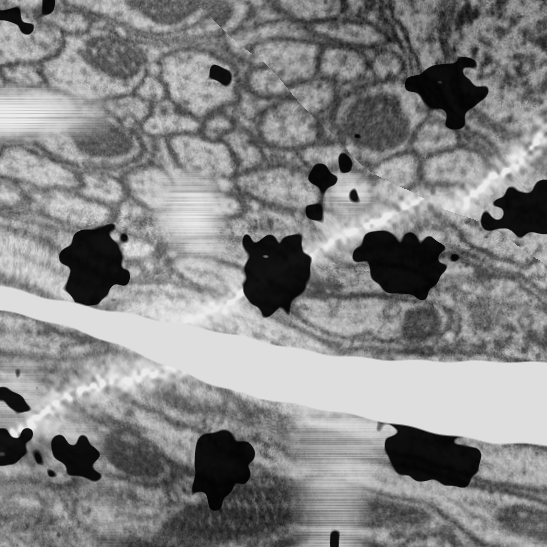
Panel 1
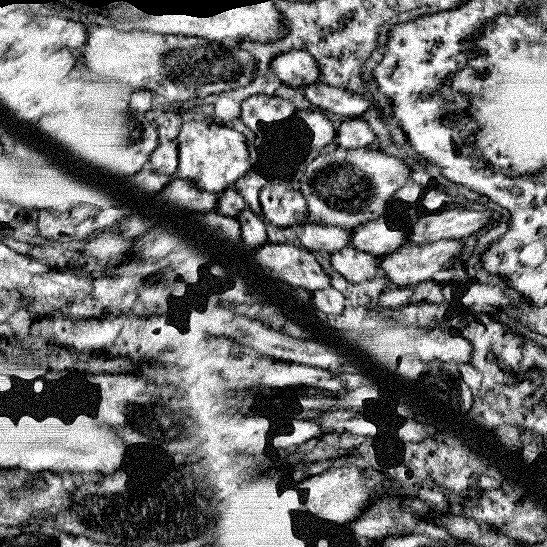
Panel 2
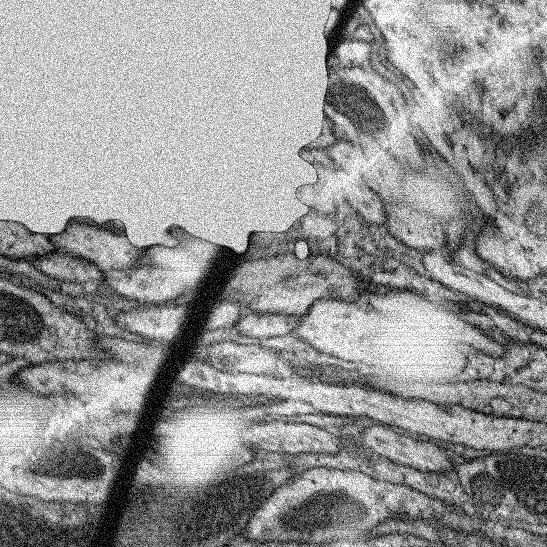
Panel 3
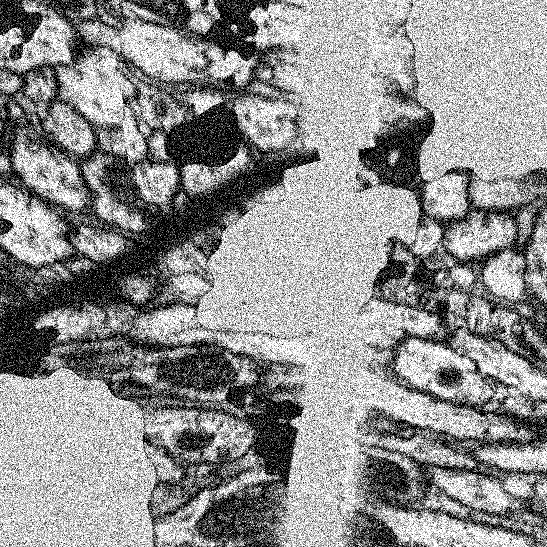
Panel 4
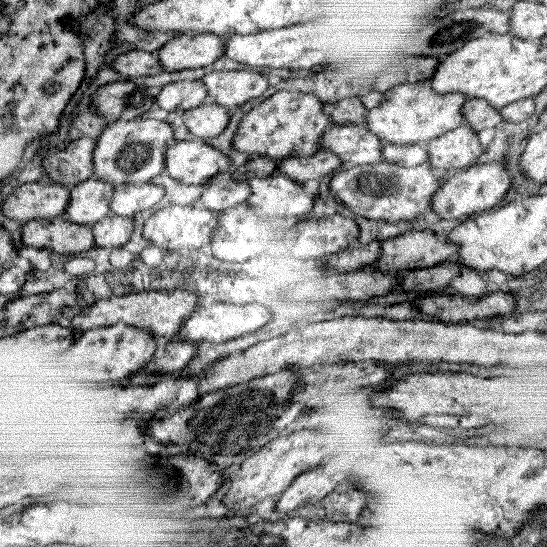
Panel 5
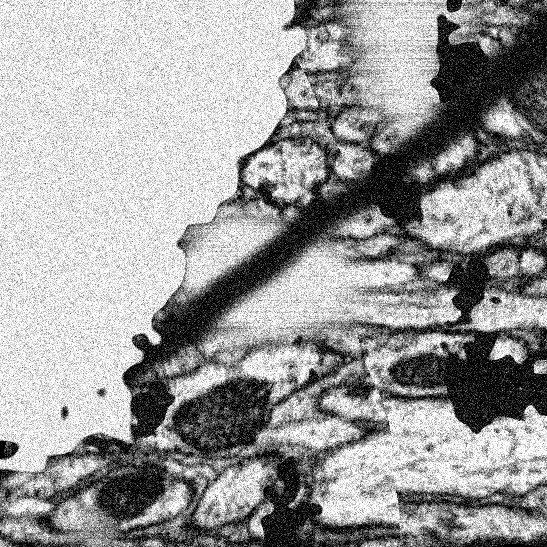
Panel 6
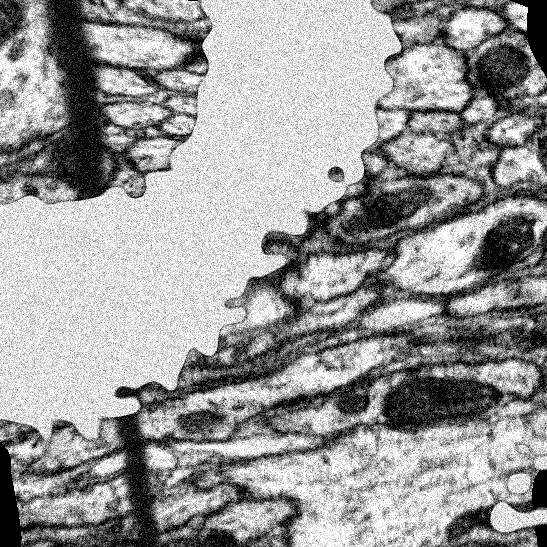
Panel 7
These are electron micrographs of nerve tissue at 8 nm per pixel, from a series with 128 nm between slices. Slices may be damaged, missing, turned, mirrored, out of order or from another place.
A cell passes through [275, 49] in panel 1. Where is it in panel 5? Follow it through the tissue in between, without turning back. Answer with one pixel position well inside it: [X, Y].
[229, 88]

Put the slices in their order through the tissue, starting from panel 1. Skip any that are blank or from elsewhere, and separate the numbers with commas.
1, 2, 3, 4, 5, 6, 7

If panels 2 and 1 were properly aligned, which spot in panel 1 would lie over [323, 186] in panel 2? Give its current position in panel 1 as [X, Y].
[373, 121]

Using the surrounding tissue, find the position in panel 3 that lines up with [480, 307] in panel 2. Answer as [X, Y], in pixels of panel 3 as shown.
[458, 291]

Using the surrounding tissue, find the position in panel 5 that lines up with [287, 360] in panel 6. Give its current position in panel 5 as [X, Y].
[299, 365]

